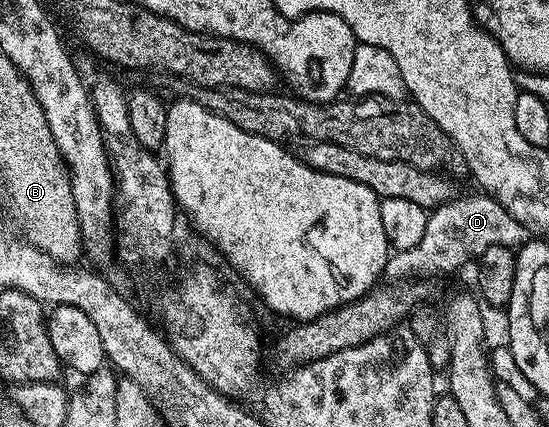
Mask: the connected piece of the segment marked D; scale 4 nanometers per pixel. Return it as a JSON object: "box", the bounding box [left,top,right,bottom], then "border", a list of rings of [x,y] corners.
{"box":[383,193,533,283],"border":[[[486,193],[474,194],[463,197],[457,195],[454,199],[450,199],[449,202],[434,208],[427,216],[425,234],[421,237],[420,244],[415,245],[413,249],[397,251],[388,256],[383,274],[384,278],[392,283],[416,277],[431,277],[427,275],[437,273],[449,273],[469,262],[472,264],[475,260],[478,260],[487,247],[501,245],[517,249],[527,244],[533,237],[531,228],[525,226],[523,222],[517,222],[516,218],[504,206],[500,205],[496,199]]]}

